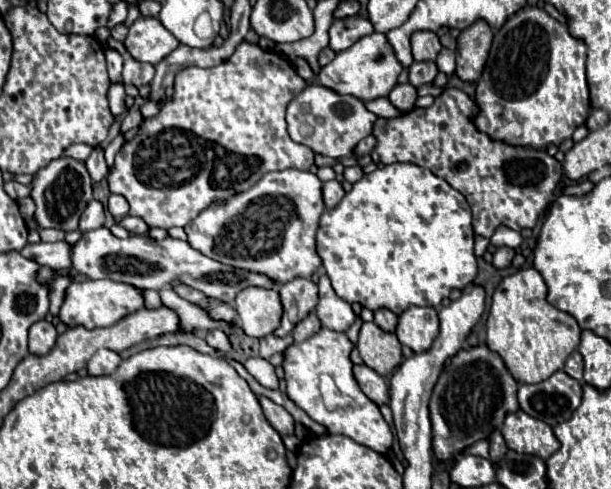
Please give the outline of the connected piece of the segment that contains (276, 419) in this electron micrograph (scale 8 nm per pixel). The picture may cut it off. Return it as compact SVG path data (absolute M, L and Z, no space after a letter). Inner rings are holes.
M259 397L259 403L261 403L261 407L263 407L263 413L265 413L267 421L271 423L271 427L273 427L281 437L293 435L295 421L293 421L293 417L291 417L281 405L273 403L273 401L267 399L267 397Z

